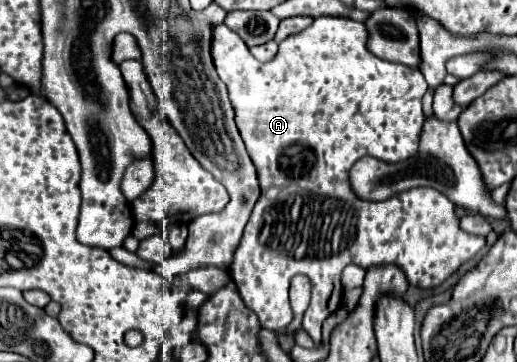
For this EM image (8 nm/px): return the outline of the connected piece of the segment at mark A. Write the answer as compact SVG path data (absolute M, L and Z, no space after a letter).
M317 17L307 29L281 41L277 55L269 63L259 63L239 37L231 39L231 33L225 25L213 31L211 55L219 77L235 77L235 121L241 127L247 153L257 167L261 199L245 226L229 273L245 305L257 313L261 327L279 331L293 321L289 281L297 273L307 275L313 283L311 305L303 315L303 329L313 341L321 341L323 321L341 305L341 273L347 265L359 263L363 269L395 265L403 269L409 285L429 289L441 285L481 253L485 237L465 233L459 227L455 205L437 189L413 187L385 201L363 201L353 193L349 169L361 157L369 155L393 163L417 153L423 127L421 99L429 89L417 69L387 63L367 49L365 23L349 17Z

